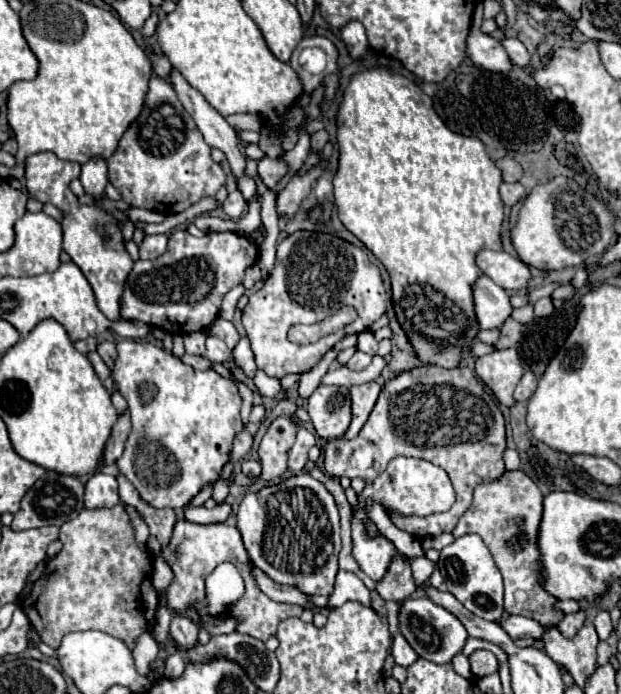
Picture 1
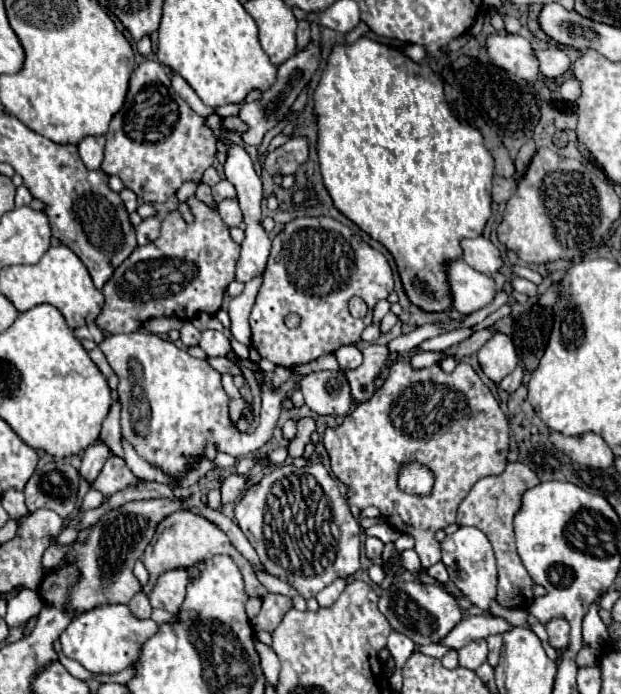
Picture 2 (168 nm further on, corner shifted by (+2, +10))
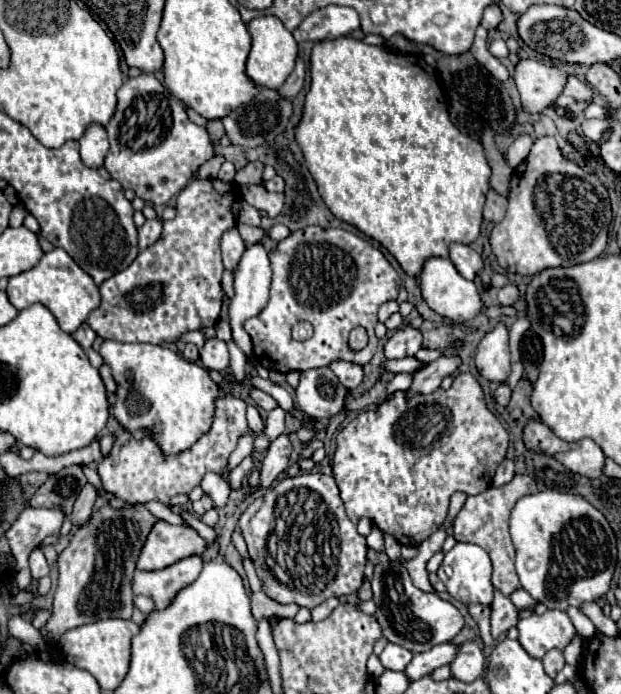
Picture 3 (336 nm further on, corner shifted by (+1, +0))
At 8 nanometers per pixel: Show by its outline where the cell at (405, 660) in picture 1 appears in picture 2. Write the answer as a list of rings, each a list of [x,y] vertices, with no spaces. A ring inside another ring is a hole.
[[[396,631],[390,633],[390,637],[388,637],[388,645],[386,645],[386,649],[390,651],[390,655],[392,655],[392,659],[394,659],[394,663],[396,663],[398,669],[404,667],[406,659],[414,653],[414,647],[416,647],[416,645],[414,645],[406,635],[396,633]]]

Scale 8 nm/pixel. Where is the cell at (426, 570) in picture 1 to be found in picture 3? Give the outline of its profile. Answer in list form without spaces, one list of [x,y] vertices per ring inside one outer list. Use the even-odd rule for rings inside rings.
[[[459,373],[447,391],[437,389],[431,395],[415,395],[411,399],[403,399],[403,391],[397,391],[391,401],[381,403],[375,411],[359,413],[339,431],[331,467],[353,523],[369,517],[401,545],[417,547],[445,521],[449,499],[455,491],[477,495],[491,485],[497,465],[505,459],[507,445],[509,435],[487,409],[479,381],[471,373]]]

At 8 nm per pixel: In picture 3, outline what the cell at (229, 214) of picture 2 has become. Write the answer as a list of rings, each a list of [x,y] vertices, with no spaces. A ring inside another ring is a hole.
[[[237,227],[229,229],[221,239],[221,253],[223,253],[223,265],[227,271],[235,271],[237,263],[245,251],[245,243],[241,235],[237,233]]]

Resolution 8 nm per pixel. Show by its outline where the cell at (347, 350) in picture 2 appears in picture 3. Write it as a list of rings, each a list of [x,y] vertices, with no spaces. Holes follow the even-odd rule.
[[[335,361],[331,363],[331,369],[333,373],[339,377],[339,381],[349,389],[353,391],[355,387],[359,387],[361,379],[363,379],[363,369],[355,363],[347,363],[347,361]]]

